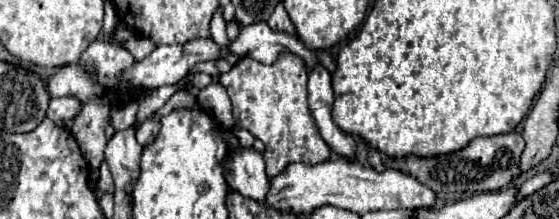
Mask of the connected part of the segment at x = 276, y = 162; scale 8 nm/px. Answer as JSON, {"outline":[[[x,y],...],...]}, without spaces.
{"outline":[[[282,54],[278,58],[278,62],[274,62],[272,66],[264,66],[262,62],[250,60],[250,58],[240,58],[232,66],[230,72],[220,74],[218,82],[226,88],[230,100],[232,100],[232,114],[234,114],[236,126],[242,126],[242,128],[250,130],[256,138],[260,138],[266,144],[264,160],[266,160],[266,174],[270,178],[278,176],[292,162],[320,164],[320,162],[330,158],[330,146],[318,134],[318,130],[314,126],[314,120],[310,116],[310,110],[308,110],[308,90],[306,90],[308,74],[306,74],[304,60],[300,56],[296,56],[296,54]]]}

